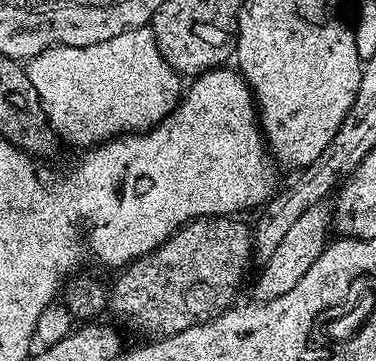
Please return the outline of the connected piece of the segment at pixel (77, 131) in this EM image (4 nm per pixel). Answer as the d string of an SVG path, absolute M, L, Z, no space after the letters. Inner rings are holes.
M142 27L140 29L125 29L123 35L115 35L115 39L107 39L107 43L99 43L91 47L67 47L66 45L57 45L54 49L43 51L38 57L31 57L27 62L27 72L31 79L31 87L41 100L43 111L47 115L49 125L52 126L54 134L58 138L66 137L69 141L74 141L80 147L92 147L100 142L108 141L110 137L124 135L134 131L148 131L154 125L158 125L165 116L177 108L183 96L183 78L180 73L176 73L169 64L163 59L159 47L153 38L152 28Z

